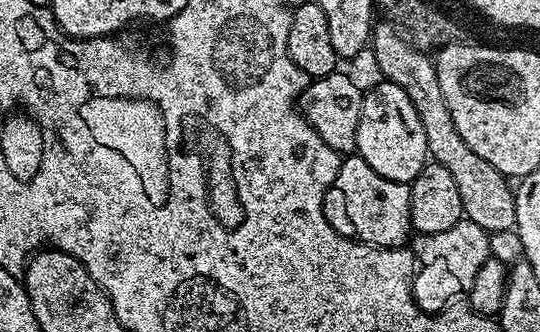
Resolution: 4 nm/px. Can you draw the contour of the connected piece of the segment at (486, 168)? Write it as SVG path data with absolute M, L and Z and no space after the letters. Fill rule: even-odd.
M378 20L374 24L371 34L371 48L379 63L381 76L407 91L407 99L411 99L411 107L415 107L419 123L423 123L429 157L451 171L455 187L459 187L459 199L463 199L465 217L473 220L486 234L514 228L517 223L514 186L502 173L495 171L495 167L491 167L487 159L475 155L475 151L471 151L471 147L463 143L463 135L455 131L455 119L451 119L451 111L447 111L434 58L428 52L418 49L392 20L384 20Z

